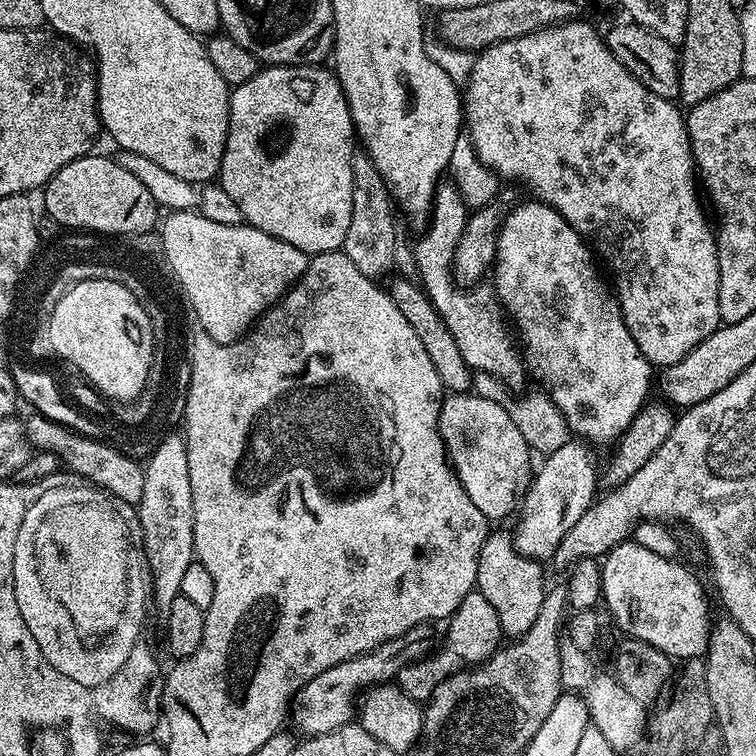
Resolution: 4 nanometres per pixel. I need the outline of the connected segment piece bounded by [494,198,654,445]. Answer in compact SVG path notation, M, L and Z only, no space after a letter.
M528 198L525 204L518 205L509 216L507 213L500 221L500 230L496 234L496 259L494 261L496 280L494 279L494 287L496 297L504 307L507 319L511 321L518 333L518 344L522 349L527 371L530 373L531 379L533 376L540 383L537 385L548 393L548 397L552 399L554 406L558 406L558 410L562 410L569 429L579 439L591 442L593 445L608 443L608 445L611 445L613 442L619 441L621 434L630 426L630 422L640 413L640 409L644 407L649 399L648 387L651 384L653 387L654 384L654 368L644 357L642 350L638 350L638 342L634 342L634 338L630 338L630 330L622 318L620 303L617 302L613 289L609 287L606 280L606 285L604 285L604 280L600 277L600 272L596 269L595 263L597 264L597 261L594 259L594 252L589 241L581 236L579 232L576 232L574 226L570 226L570 222L566 222L566 218L562 218L562 214L558 214L558 210L554 210L549 204L543 204L538 199Z

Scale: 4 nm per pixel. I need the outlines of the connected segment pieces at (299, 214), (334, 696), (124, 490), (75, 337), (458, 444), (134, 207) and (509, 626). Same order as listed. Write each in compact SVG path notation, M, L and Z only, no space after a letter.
M282 64L279 66L264 66L254 74L249 81L233 87L228 97L230 114L228 115L228 137L226 138L226 150L222 154L222 166L218 183L238 202L238 210L242 210L245 221L274 238L288 242L296 246L309 257L317 256L323 252L339 252L346 242L346 232L350 225L351 206L353 205L353 178L351 177L351 156L354 151L354 129L350 106L344 97L344 91L340 85L335 71L331 67L320 64Z
M428 626L411 628L404 636L388 640L372 652L338 662L338 666L330 666L330 670L322 670L318 678L310 678L310 682L306 682L306 686L302 686L296 693L290 709L291 723L293 720L304 731L305 737L330 734L330 730L338 730L343 724L353 723L354 709L362 690L371 688L373 684L391 681L399 668L405 668L412 661L429 655L428 639L432 636L432 630Z
M37 414L30 415L24 424L24 432L28 436L28 443L33 449L41 452L49 451L60 457L60 463L69 472L74 472L83 480L91 482L92 486L103 489L108 494L121 499L130 505L139 505L142 498L142 482L144 469L139 459L119 452L111 443L100 438L81 436L61 424L55 424L46 417Z
M112 280L80 281L54 306L48 322L49 349L73 364L104 396L136 401L152 364L150 318L124 284Z
M471 391L445 395L440 402L438 426L452 469L470 494L470 502L489 522L504 520L511 512L513 515L532 482L534 456L503 404Z
M96 155L80 156L74 162L62 166L62 170L58 170L58 174L49 178L42 189L43 211L68 230L87 230L89 233L97 234L110 233L113 236L153 231L158 224L158 218L156 220L158 205L154 202L154 198L150 198L150 190L146 190L146 186L142 186L142 182L138 182L138 178L134 178L134 174L130 174L130 170L117 164L111 155Z
M493 531L486 538L486 542L478 554L478 574L476 575L475 591L480 592L482 598L486 598L486 602L490 602L490 606L494 606L505 637L515 638L526 634L526 630L530 630L530 626L534 626L534 622L538 622L538 614L542 610L542 602L546 591L544 567L545 565L541 561L524 556L516 548L515 539L509 533L507 536L504 532Z

